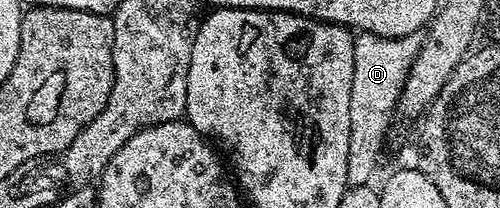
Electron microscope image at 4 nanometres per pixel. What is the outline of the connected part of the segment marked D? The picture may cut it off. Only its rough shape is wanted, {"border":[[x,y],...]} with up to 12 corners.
{"border":[[358,32],[350,188],[368,186],[422,36]]}

